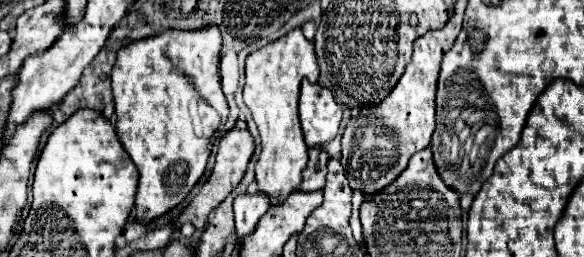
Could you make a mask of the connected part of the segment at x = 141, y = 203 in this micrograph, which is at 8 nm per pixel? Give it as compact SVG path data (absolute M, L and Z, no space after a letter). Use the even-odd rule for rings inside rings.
M207 24L197 30L163 30L155 36L135 40L117 52L117 62L111 74L115 128L123 148L139 168L141 178L135 202L139 222L149 222L177 206L205 172L211 138L229 116L227 104L211 104L211 96L225 96L219 78L219 52L221 32L215 24ZM211 114L221 118L219 124L211 124Z

